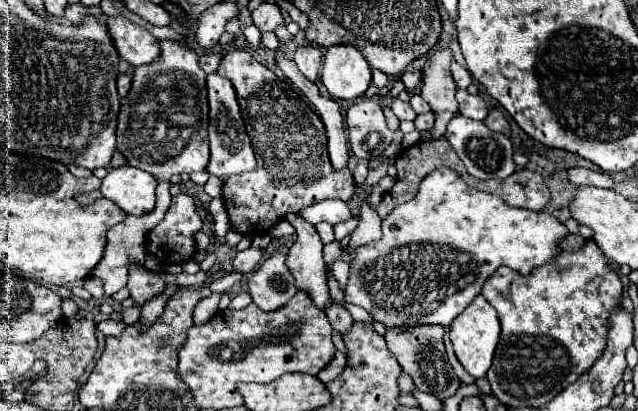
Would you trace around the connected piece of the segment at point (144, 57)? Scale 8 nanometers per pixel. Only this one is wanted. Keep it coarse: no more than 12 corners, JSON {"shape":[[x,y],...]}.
{"shape":[[125,17],[105,25],[119,57],[147,65],[159,57],[159,41]]}

